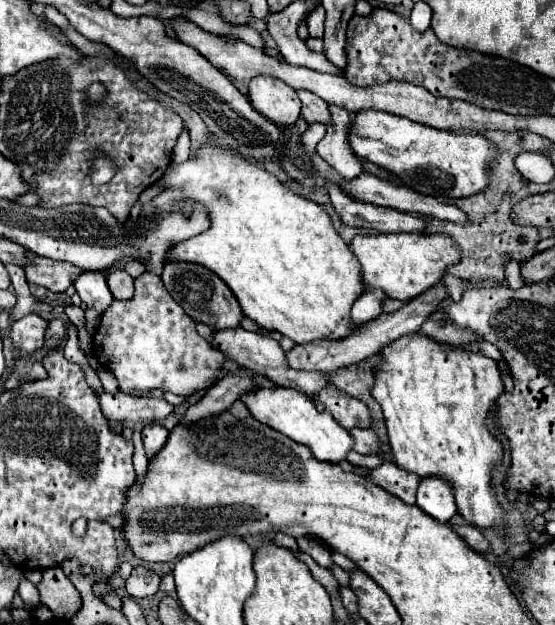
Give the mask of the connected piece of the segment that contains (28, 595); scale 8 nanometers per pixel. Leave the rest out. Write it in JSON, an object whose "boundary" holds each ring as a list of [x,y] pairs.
{"boundary":[[[23,580],[23,582],[19,584],[19,596],[21,596],[23,604],[29,606],[29,608],[39,608],[39,606],[41,606],[39,590],[37,590],[31,582],[27,582],[27,580]]]}

